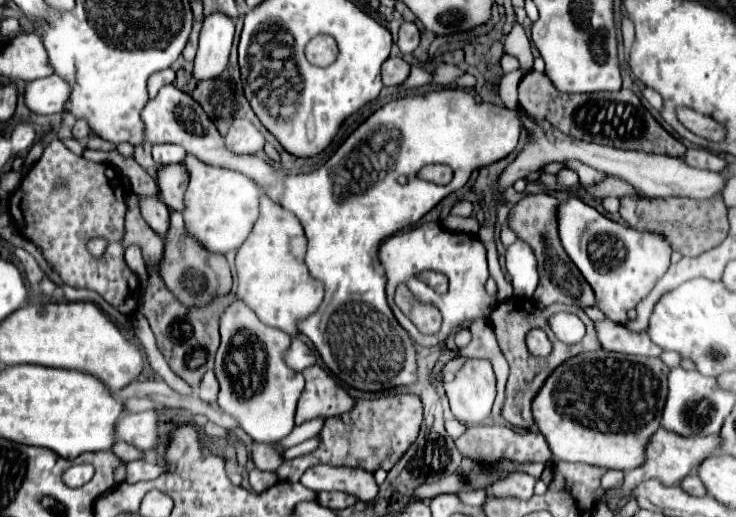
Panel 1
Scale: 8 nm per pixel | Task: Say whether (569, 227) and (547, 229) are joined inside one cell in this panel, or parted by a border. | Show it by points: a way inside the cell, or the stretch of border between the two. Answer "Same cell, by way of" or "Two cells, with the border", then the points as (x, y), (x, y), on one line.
Two cells, with the border (561, 202), (557, 217), (562, 246), (572, 259), (572, 262), (580, 269), (582, 276), (592, 287), (596, 302)

